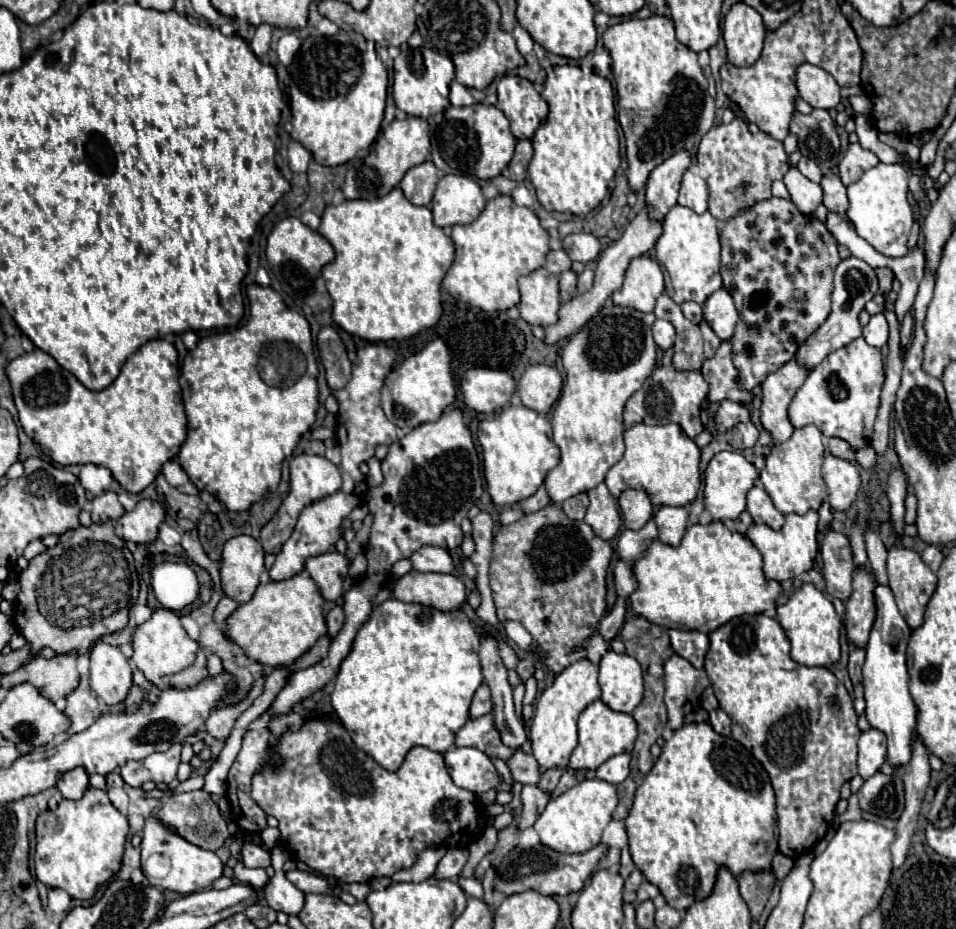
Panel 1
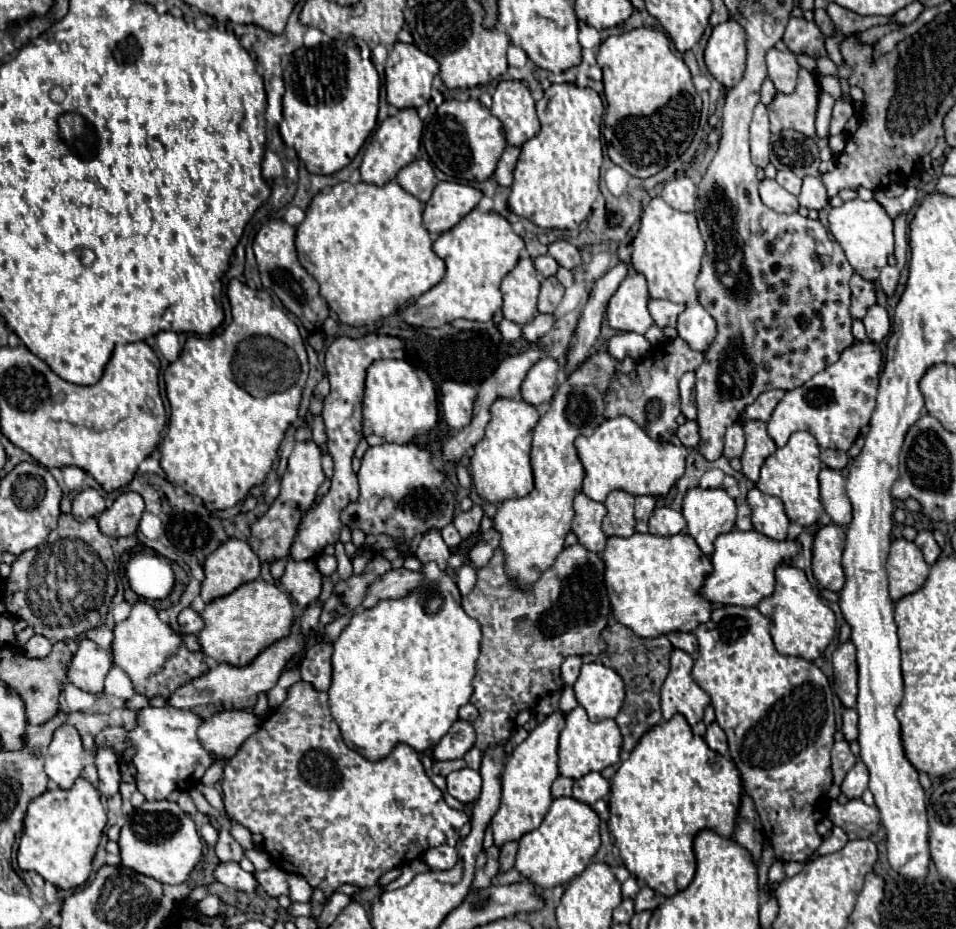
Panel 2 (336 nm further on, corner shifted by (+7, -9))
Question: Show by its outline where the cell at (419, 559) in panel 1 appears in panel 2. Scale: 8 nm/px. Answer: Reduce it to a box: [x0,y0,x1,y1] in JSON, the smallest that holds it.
[415,528,451,570]

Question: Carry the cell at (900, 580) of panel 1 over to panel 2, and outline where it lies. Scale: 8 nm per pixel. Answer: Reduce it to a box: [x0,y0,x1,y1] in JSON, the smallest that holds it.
[887,538,929,600]

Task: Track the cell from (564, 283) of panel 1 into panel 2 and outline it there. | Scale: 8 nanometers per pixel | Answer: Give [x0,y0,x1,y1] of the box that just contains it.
[537,276,563,314]

